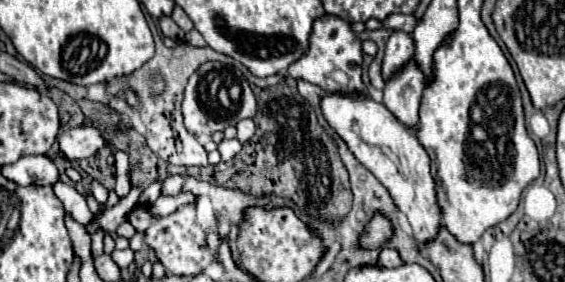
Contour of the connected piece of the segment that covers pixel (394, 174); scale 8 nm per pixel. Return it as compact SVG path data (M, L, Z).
M326 94L322 98L322 112L328 124L348 144L352 154L388 188L398 210L406 214L416 242L432 242L442 228L442 208L438 206L436 180L430 174L430 158L418 138L382 104L368 96Z

